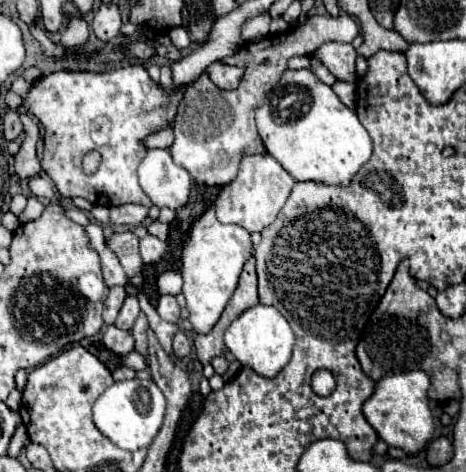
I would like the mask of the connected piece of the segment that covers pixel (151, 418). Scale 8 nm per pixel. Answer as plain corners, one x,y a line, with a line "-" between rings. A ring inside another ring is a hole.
132,378
114,382
106,388
92,406
96,428
124,450
138,450
150,446
164,420
164,396
150,378

